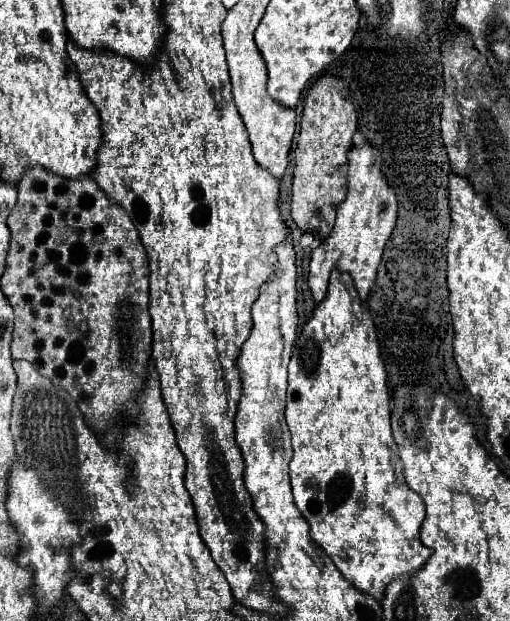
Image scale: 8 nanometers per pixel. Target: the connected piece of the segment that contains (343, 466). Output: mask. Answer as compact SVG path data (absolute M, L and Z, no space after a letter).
M332 271L326 299L296 339L288 365L286 421L294 447L290 461L292 493L296 507L310 525L312 539L328 553L350 585L382 603L388 583L418 573L430 559L432 549L422 545L418 537L424 503L402 477L402 463L390 427L386 369L380 359L374 323L348 273Z

